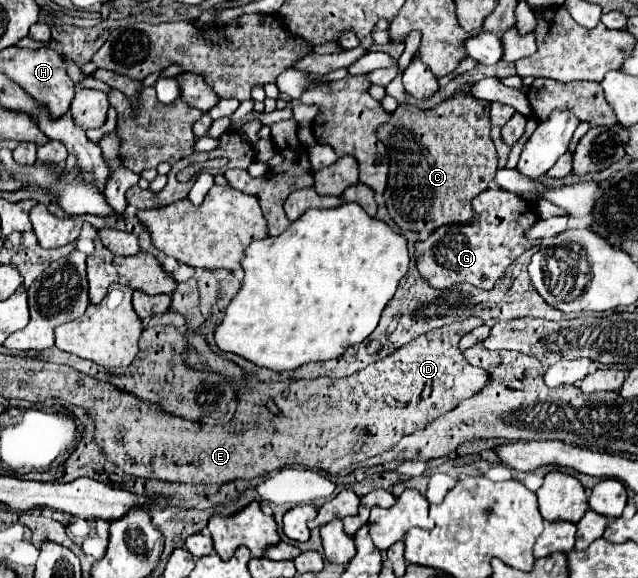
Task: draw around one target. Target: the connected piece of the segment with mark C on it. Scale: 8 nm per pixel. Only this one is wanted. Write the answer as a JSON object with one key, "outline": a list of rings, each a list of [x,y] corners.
{"outline":[[[463,86],[455,96],[443,100],[431,110],[417,108],[415,104],[399,104],[391,114],[389,122],[377,128],[377,138],[387,146],[389,152],[389,182],[383,192],[383,200],[391,218],[403,230],[415,232],[433,232],[445,224],[467,224],[475,218],[471,200],[477,198],[485,188],[491,188],[495,182],[497,150],[491,140],[491,122],[489,122],[491,102],[479,100],[471,94],[471,86]]]}

